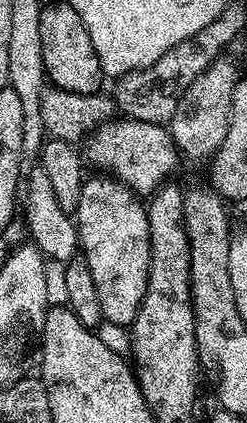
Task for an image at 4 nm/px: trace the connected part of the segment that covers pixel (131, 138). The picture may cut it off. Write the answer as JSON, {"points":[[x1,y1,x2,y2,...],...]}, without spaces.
{"points":[[130,119,103,122,95,132,87,134,81,153,88,166,96,165,99,168,96,170,114,177,136,195,154,193,170,178,167,176,174,171,175,164,181,161,181,154,164,126]]}

